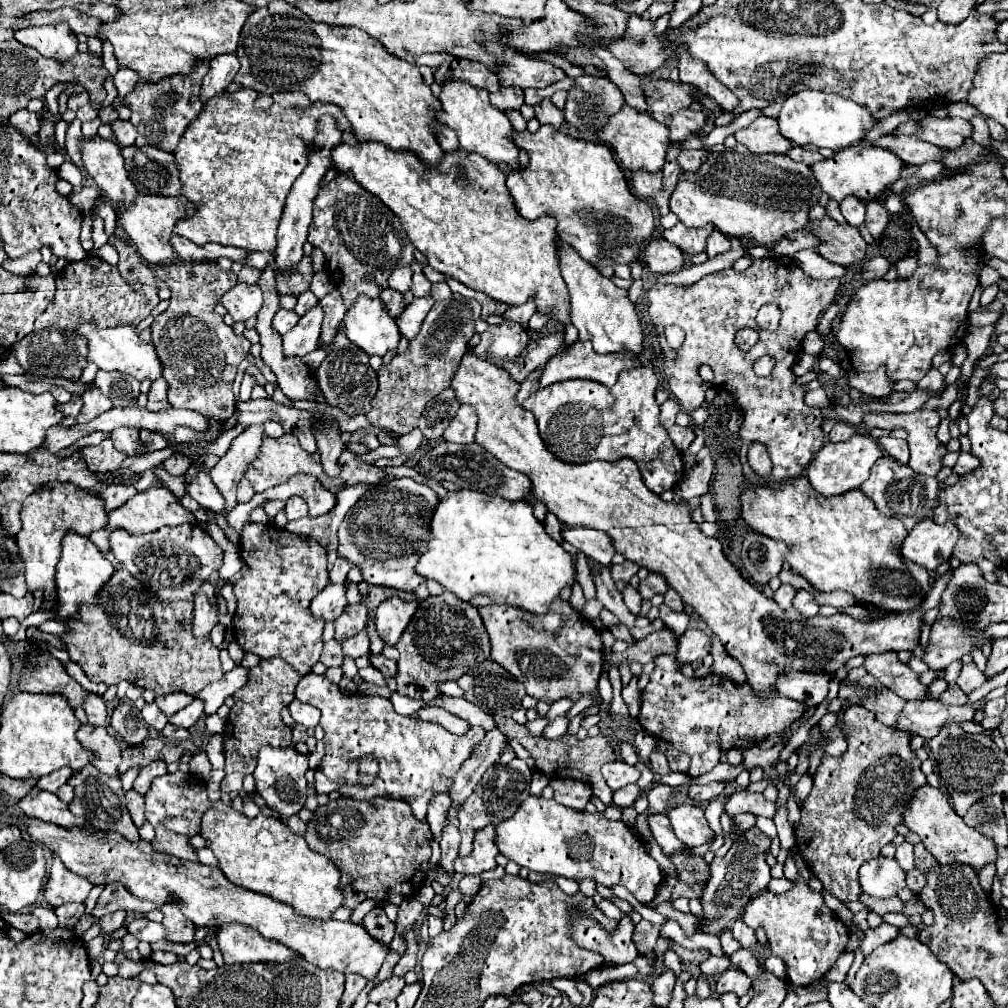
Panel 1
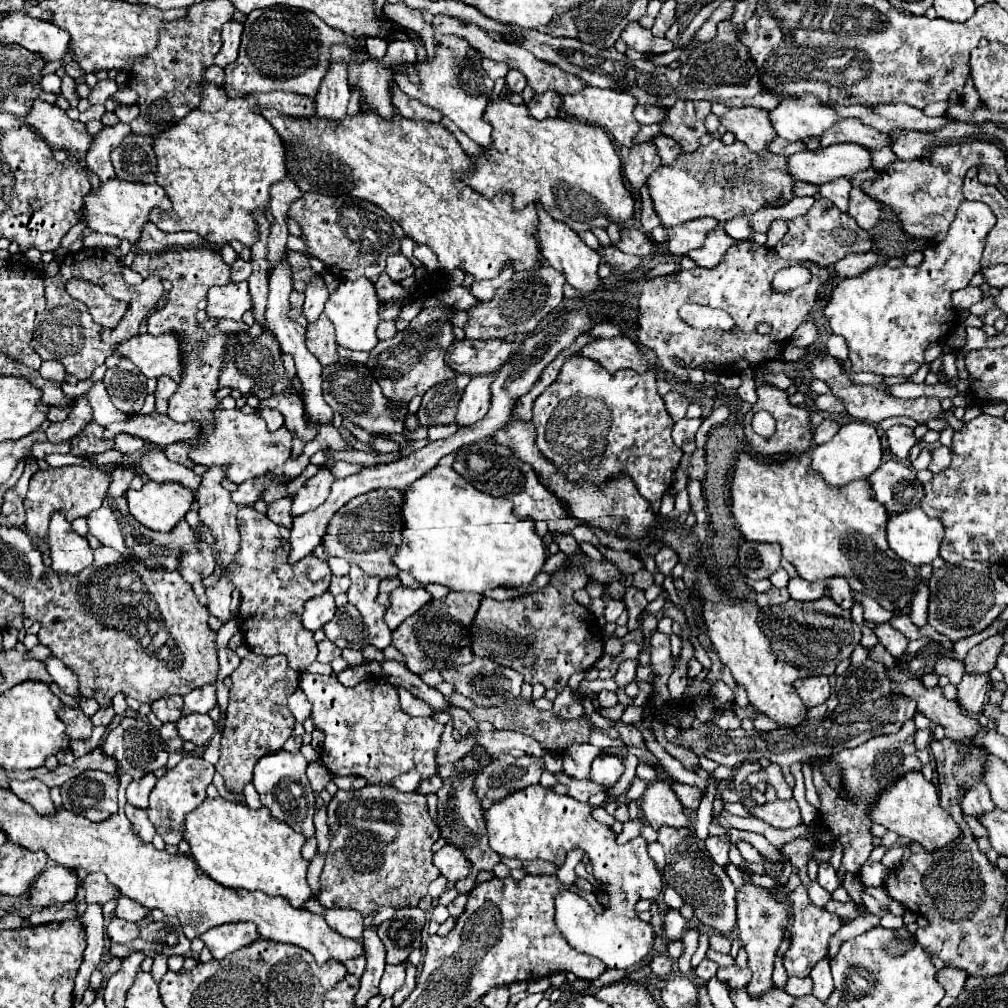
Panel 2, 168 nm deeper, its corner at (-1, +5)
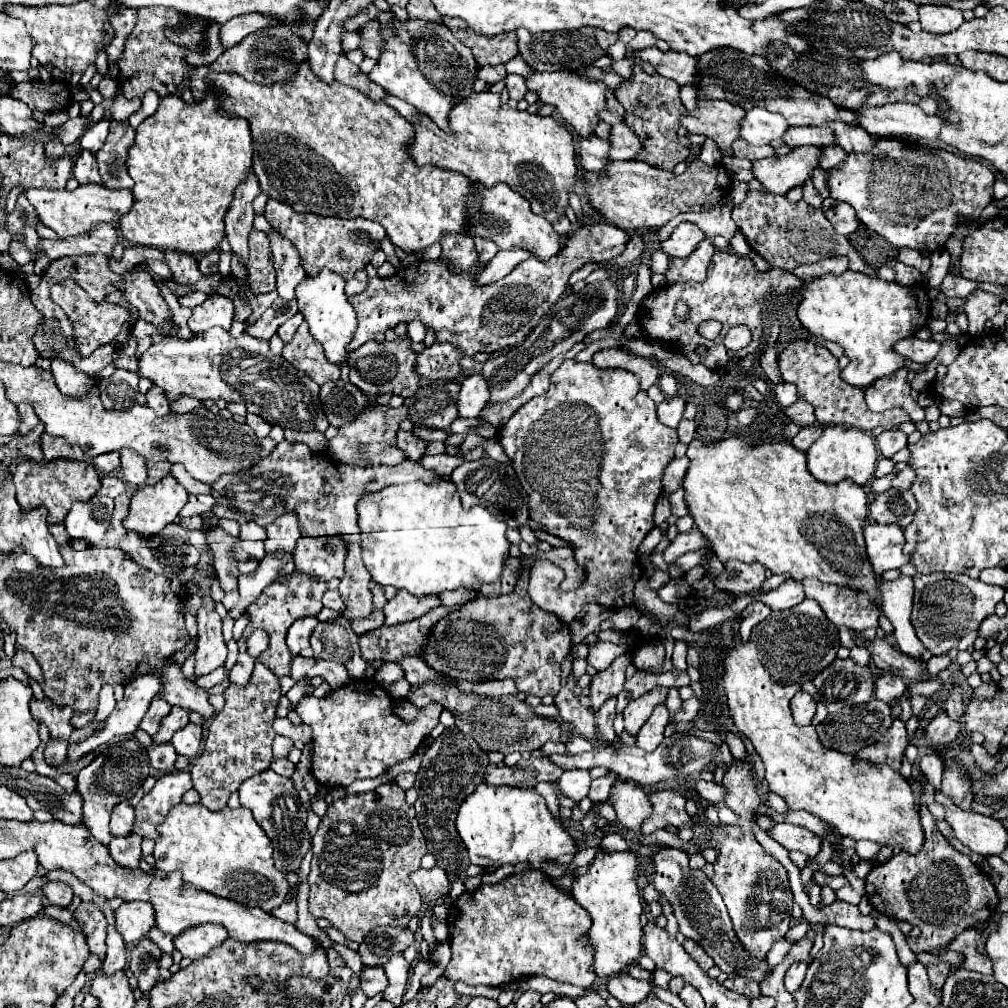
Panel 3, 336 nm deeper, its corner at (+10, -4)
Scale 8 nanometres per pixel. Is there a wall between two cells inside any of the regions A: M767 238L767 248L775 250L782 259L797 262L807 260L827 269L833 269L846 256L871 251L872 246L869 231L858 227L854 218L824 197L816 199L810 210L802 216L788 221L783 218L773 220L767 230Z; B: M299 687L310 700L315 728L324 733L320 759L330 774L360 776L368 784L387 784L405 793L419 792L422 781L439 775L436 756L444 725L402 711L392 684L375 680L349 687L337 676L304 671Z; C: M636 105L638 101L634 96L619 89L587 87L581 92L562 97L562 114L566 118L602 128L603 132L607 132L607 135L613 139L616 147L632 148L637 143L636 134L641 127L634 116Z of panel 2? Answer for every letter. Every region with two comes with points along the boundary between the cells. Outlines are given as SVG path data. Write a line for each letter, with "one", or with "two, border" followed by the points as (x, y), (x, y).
A: two, border (787, 221), (786, 231), (774, 249)
B: one
C: one

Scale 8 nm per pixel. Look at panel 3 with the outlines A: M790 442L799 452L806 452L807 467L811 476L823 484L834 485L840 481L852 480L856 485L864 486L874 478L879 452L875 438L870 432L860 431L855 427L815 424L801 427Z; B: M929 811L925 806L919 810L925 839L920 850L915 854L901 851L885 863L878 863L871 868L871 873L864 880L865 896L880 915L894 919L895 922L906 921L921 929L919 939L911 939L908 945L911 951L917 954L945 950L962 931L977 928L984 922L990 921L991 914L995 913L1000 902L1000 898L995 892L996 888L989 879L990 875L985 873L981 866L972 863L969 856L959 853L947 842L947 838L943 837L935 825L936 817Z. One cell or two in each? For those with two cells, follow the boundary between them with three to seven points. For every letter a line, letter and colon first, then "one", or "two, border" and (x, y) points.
A: two, border (824, 426), (820, 434), (808, 446), (806, 452)
B: one

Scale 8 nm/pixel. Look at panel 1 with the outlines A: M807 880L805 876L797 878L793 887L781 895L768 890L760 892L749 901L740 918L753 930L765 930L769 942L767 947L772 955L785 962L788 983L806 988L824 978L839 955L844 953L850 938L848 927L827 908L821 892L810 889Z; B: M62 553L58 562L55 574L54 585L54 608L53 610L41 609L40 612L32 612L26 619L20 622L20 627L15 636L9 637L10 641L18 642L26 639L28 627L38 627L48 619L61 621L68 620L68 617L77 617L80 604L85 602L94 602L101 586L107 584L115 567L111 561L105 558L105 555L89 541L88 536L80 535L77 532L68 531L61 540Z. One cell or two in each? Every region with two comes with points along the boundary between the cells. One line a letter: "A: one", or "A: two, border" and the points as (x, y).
A: one
B: one

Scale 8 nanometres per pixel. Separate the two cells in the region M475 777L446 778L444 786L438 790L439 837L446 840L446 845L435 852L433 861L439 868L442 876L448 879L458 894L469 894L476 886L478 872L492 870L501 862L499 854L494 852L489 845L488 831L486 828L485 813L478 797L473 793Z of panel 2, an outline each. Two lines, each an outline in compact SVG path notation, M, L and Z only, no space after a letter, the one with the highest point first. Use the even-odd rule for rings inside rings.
M475 777L446 778L443 779L444 786L438 790L438 814L439 814L439 837L444 838L451 846L457 847L463 851L466 856L471 871L466 878L459 882L451 884L458 894L469 894L476 886L476 876L478 872L492 870L496 864L501 862L499 854L494 852L489 845L488 831L486 828L485 813L482 813L482 807L478 797L473 793Z
M446 843L441 850L435 852L433 861L435 867L439 868L439 872L448 879L450 885L466 878L471 871L463 851L451 846L450 843Z

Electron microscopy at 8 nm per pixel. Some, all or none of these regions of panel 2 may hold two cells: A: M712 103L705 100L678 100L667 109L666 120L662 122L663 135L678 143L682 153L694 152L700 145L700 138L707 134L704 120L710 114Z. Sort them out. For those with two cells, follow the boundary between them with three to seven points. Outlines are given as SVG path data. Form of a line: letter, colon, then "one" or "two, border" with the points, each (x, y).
A: one

